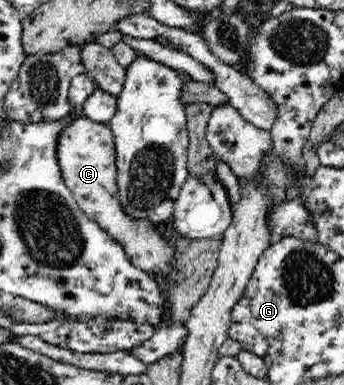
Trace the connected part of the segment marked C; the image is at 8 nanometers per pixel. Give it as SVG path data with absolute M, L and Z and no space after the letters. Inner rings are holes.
M85 116L76 117L63 130L58 142L57 158L63 180L85 217L100 225L114 241L118 240L136 267L168 276L170 264L175 260L170 242L154 226L150 226L148 220L128 217L120 205L115 152L113 132L106 123L93 121Z

